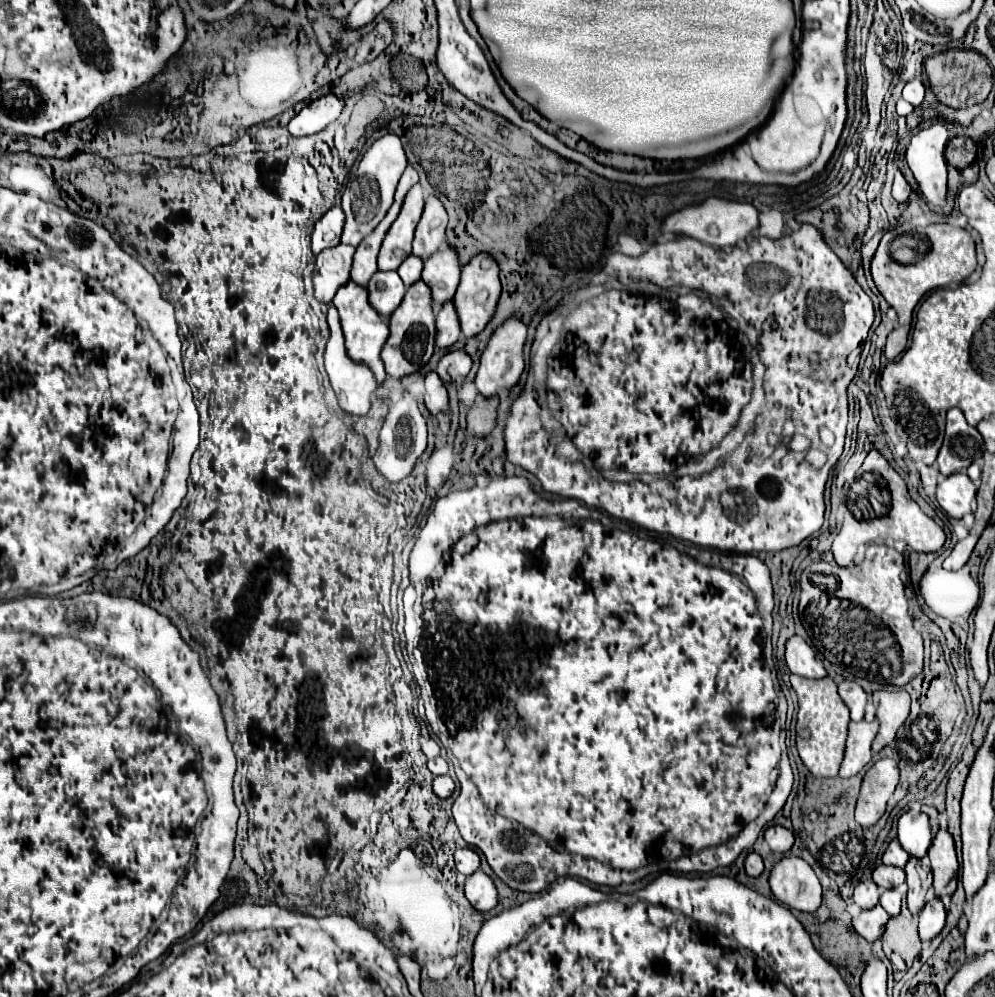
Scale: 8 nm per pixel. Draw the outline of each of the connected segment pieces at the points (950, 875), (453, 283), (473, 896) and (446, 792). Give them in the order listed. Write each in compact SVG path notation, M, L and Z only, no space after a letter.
M946 829L938 831L928 853L930 853L932 875L934 875L934 885L932 885L934 895L940 899L952 895L958 883L958 859L956 859L956 847L952 835Z
M446 247L446 251L440 251L434 257L430 257L424 263L422 281L430 287L432 305L434 311L438 311L444 303L448 303L454 297L456 287L460 283L458 255L450 247Z
M480 869L470 879L466 879L466 899L480 913L494 909L498 903L498 891L492 879L486 873L482 873Z
M442 775L442 777L436 777L436 779L434 779L434 793L436 793L440 799L450 797L452 791L454 791L454 781L452 781L448 775Z

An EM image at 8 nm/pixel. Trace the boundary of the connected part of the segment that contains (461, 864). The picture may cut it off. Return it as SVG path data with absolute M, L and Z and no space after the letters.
M458 849L454 853L454 861L456 861L456 869L466 877L470 877L480 867L480 857L474 849Z

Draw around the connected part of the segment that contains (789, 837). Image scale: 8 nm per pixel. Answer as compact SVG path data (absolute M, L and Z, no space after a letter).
M774 825L774 827L768 827L764 831L764 839L766 843L770 845L772 851L778 851L778 853L788 853L790 847L794 845L794 835L792 831L788 831L786 827L780 827L780 825Z

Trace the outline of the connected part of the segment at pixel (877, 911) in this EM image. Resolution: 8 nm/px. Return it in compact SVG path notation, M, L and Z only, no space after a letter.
M876 905L874 909L862 911L858 917L854 917L852 925L858 935L862 935L868 943L874 943L876 939L880 939L884 935L884 927L886 927L888 919L890 919L888 913L880 905Z

